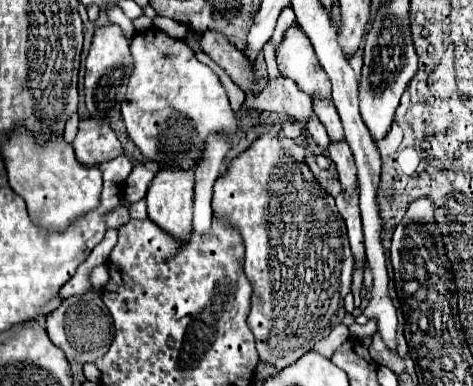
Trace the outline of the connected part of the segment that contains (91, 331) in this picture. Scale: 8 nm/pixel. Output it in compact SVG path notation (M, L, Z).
M92 293L64 299L62 305L46 317L44 327L46 327L50 341L66 353L66 359L70 363L100 359L108 351L108 347L114 339L112 317L110 317L106 305L102 303L102 299Z

